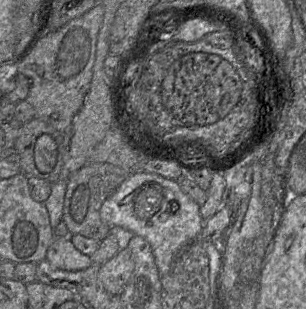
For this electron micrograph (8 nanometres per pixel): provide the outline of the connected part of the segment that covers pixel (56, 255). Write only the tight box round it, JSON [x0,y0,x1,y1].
[46,238,93,271]

